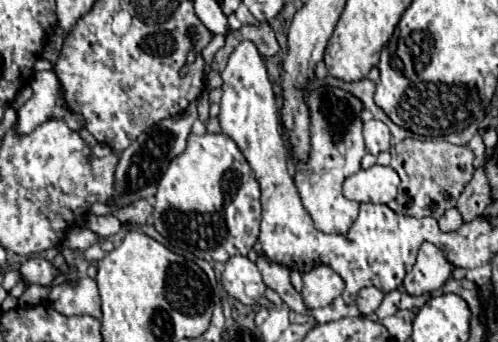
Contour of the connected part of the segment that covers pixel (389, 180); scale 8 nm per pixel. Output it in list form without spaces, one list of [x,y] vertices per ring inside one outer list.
[[[374,165],[344,181],[344,197],[358,203],[390,203],[396,197],[400,177],[392,167]]]

